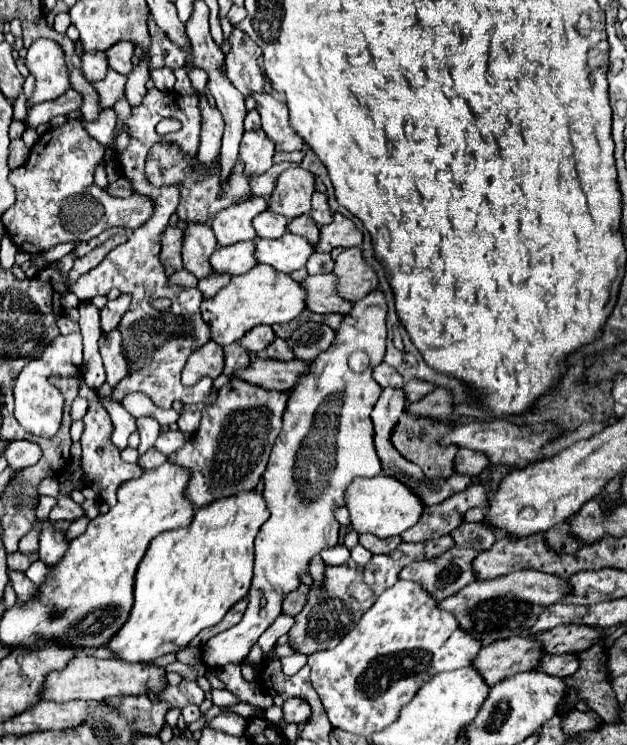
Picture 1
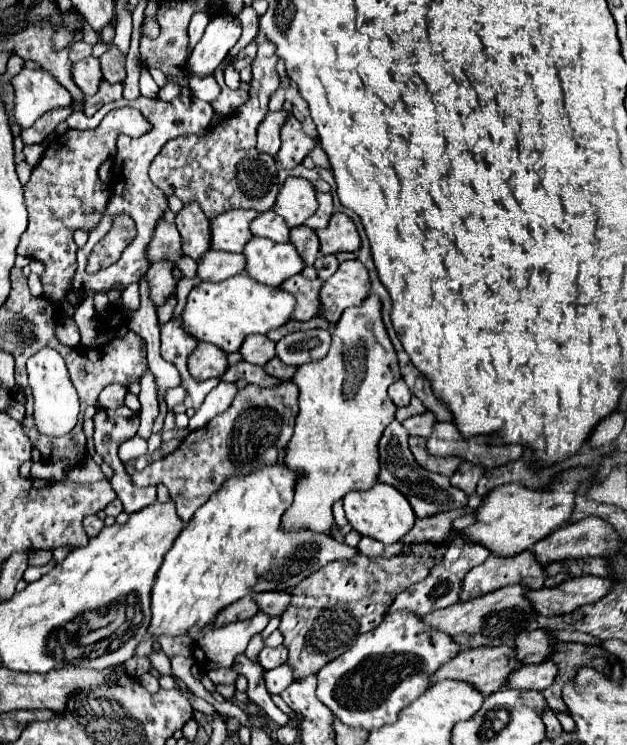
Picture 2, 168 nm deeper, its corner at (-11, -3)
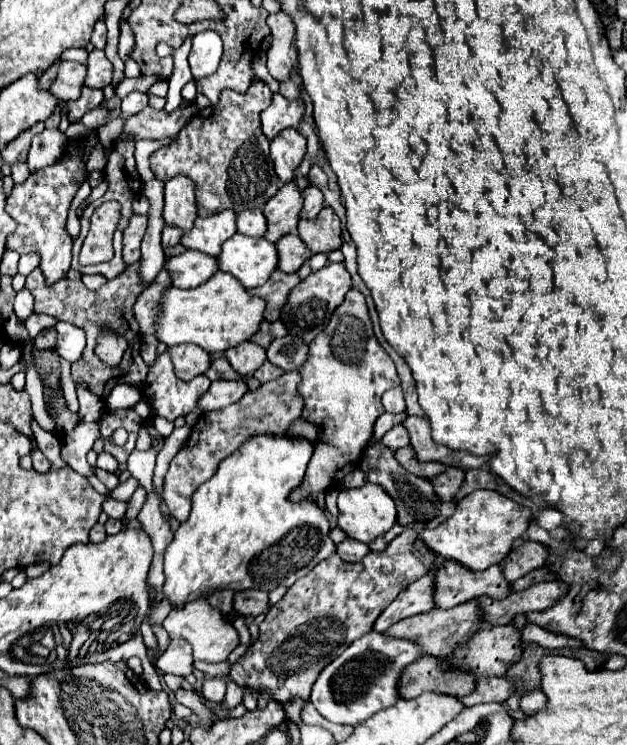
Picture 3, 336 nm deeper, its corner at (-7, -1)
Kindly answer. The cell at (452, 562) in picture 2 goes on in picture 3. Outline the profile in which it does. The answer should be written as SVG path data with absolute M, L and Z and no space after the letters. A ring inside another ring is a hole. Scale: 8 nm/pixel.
M426 573L424 577L410 583L376 619L374 631L384 631L388 625L394 625L396 621L412 615L426 613L432 609L432 573Z

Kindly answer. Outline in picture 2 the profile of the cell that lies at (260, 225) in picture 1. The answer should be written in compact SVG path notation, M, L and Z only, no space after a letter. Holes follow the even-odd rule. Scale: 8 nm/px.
M266 211L260 213L256 221L252 221L250 227L252 235L256 237L266 237L266 239L274 239L280 243L288 243L290 241L290 227L284 223L284 219L280 219L280 215L276 215L274 211Z

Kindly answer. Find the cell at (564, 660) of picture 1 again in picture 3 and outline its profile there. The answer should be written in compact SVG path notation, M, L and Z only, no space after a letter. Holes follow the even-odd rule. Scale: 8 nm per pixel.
M478 677L474 691L466 697L460 697L460 701L466 707L478 703L502 703L512 695L512 691L512 683L508 683L504 677Z

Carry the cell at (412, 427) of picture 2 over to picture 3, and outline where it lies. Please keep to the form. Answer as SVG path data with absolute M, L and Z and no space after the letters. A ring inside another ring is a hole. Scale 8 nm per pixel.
M396 425L396 427L392 427L392 429L382 437L380 443L382 443L384 447L396 451L396 449L408 445L408 435L404 433L404 427L402 427L402 425Z

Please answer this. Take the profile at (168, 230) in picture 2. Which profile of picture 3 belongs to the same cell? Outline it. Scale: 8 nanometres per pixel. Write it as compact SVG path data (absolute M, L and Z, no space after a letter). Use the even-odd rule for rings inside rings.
M134 215L124 229L124 263L136 263L140 259L140 243L146 231L146 217L144 215Z

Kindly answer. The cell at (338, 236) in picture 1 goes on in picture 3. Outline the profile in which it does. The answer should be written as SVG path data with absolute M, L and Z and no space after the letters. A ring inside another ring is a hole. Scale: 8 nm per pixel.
M324 207L316 219L300 219L298 221L298 237L306 243L312 253L330 253L340 249L340 219L330 209Z

